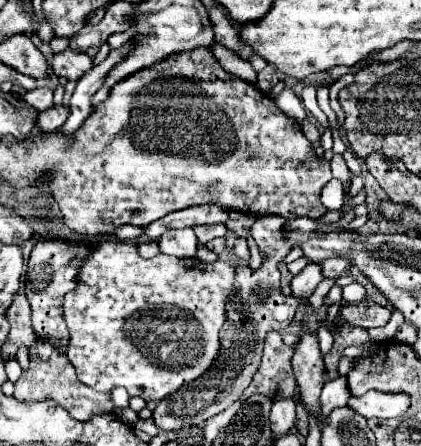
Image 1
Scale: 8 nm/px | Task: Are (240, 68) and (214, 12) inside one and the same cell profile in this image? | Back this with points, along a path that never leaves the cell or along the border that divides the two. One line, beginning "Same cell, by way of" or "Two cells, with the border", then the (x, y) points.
Two cells, with the border (215, 40), (225, 45), (231, 52), (237, 53), (242, 59), (248, 60)

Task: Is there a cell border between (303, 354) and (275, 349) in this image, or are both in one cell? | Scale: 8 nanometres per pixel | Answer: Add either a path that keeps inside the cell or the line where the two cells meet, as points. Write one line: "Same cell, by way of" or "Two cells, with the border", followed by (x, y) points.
Two cells, with the border (295, 348), (291, 362), (293, 372), (297, 381), (298, 392)

